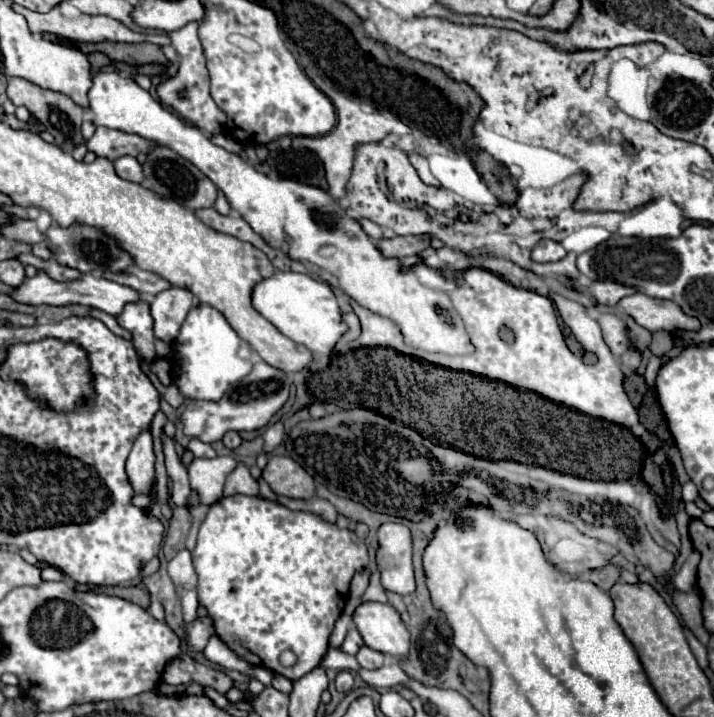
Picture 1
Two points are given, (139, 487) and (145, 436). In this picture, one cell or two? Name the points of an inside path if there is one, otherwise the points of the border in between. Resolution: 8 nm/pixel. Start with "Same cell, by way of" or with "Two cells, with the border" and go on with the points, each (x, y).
Same cell, by way of (142, 458)

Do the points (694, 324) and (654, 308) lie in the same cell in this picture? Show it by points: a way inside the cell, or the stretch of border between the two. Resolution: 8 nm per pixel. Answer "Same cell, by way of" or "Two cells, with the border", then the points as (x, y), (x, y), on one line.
Same cell, by way of (674, 317)

